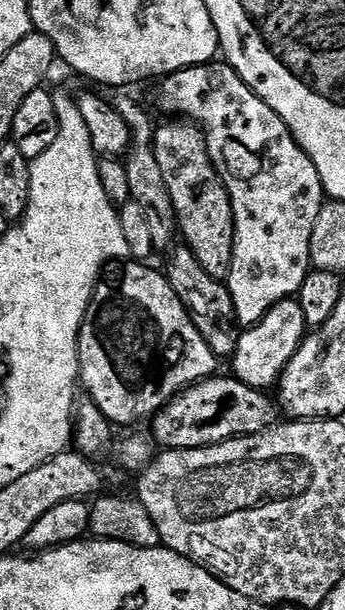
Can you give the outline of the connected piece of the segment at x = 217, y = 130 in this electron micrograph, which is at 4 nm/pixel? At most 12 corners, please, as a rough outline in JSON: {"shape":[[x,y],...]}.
{"shape":[[211,61],[159,83],[202,128],[252,327],[295,298],[327,198],[283,119]]}

